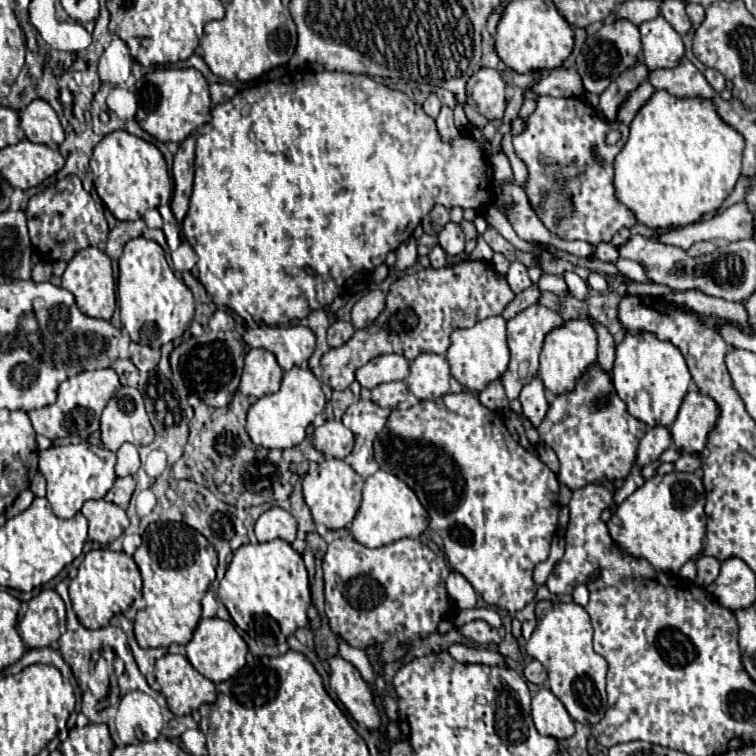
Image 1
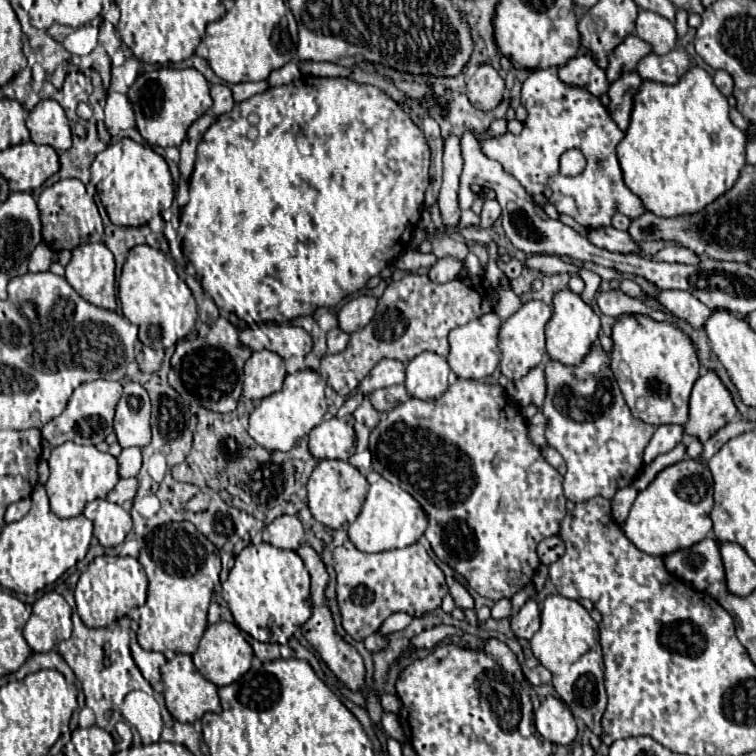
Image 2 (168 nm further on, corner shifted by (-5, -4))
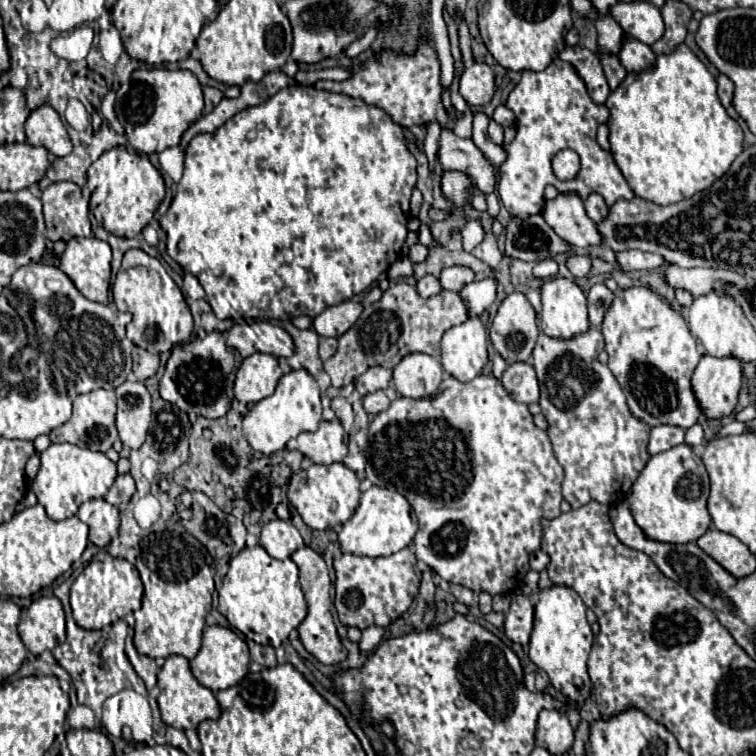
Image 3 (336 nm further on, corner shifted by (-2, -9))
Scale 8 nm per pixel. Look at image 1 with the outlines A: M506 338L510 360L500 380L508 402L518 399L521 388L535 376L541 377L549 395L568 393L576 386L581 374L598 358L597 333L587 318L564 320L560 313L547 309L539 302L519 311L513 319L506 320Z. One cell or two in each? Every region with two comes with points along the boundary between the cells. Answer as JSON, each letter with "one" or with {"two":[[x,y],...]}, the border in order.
{"A":{"two":[[564,320],[543,339],[539,353],[538,375]]}}

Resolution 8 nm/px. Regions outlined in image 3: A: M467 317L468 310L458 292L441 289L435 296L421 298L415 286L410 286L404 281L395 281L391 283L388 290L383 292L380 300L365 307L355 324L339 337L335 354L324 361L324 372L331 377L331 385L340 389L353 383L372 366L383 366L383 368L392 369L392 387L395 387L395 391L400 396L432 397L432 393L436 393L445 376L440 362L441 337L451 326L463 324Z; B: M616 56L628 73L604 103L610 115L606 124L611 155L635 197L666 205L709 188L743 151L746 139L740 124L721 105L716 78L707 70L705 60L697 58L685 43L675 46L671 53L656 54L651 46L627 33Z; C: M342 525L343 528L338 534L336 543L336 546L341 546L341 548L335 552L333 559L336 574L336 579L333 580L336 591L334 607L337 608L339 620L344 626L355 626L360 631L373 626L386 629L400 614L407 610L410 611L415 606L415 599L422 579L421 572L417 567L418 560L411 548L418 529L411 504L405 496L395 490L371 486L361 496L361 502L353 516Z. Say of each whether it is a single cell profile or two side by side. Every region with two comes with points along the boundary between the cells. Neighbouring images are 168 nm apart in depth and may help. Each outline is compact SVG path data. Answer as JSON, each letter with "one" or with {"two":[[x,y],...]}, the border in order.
{"A":{"two":[[439,359],[428,353],[411,352],[407,353],[392,369]]},"B":{"two":[[656,54],[652,63],[646,68],[641,71],[630,71],[628,73]]},"C":{"two":[[410,547],[403,547],[388,555],[374,557],[338,551]]}}

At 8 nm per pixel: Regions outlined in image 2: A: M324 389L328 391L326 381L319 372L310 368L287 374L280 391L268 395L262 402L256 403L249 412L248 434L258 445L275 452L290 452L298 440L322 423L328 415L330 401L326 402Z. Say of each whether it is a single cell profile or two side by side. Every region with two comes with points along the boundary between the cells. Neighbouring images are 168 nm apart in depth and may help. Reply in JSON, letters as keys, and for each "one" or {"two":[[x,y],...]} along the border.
{"A":"one"}

